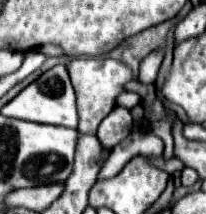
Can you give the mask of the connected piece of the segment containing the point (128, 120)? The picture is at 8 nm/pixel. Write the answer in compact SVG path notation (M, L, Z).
M117 106L115 110L111 110L111 114L101 122L99 130L97 130L97 138L101 140L101 144L105 148L115 148L129 132L131 132L133 117L131 112L123 106Z

